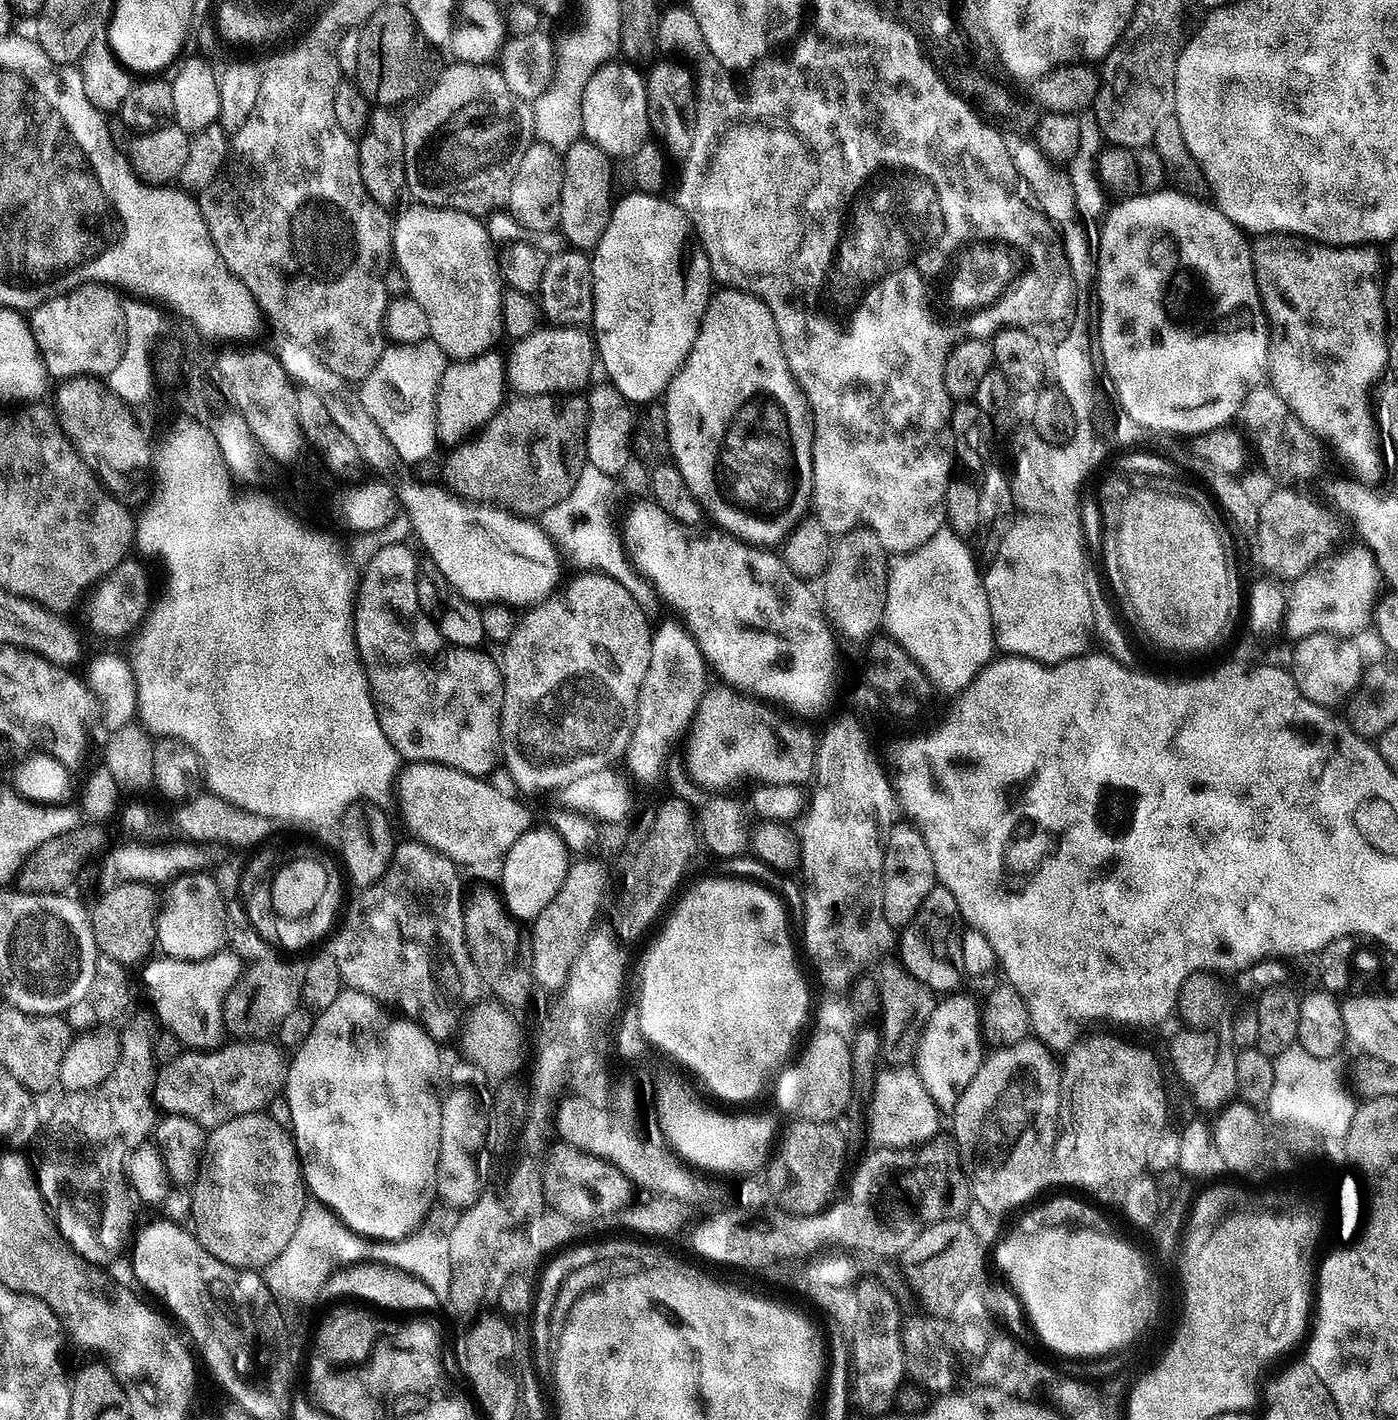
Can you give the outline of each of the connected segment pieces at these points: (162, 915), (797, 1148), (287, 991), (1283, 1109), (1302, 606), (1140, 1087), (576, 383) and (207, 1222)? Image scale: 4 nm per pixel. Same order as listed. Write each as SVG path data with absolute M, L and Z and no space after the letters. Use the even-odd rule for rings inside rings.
M204 870L185 872L167 881L163 889L162 899L156 913L156 943L163 955L171 956L173 960L205 960L225 947L224 918L226 901L220 896L215 878Z
M797 1119L795 1123L789 1126L780 1149L775 1149L767 1161L766 1187L771 1199L777 1200L775 1203L785 1212L814 1215L833 1203L832 1195L844 1172L844 1136L832 1122Z
M253 960L241 971L240 977L224 999L224 1027L233 1037L245 1040L268 1038L276 1027L290 1014L290 1010L301 1007L299 967L287 964L284 960Z
M1292 1044L1272 1062L1274 1066L1274 1088L1270 1090L1267 1105L1275 1106L1284 1118L1292 1118L1296 1128L1317 1128L1328 1132L1329 1141L1336 1142L1350 1130L1350 1122L1358 1107L1353 1089L1344 1085L1344 1076L1333 1058L1314 1058L1300 1044ZM1356 1099L1356 1100L1355 1100Z
M1361 550L1361 552L1343 552L1337 551L1335 554L1328 556L1325 560L1314 565L1306 574L1302 574L1297 580L1291 581L1290 587L1286 594L1292 598L1292 608L1284 606L1284 622L1282 628L1292 628L1292 632L1287 636L1289 641L1295 642L1306 638L1304 632L1318 634L1316 628L1321 632L1331 632L1333 636L1351 637L1352 632L1360 632L1369 623L1372 610L1374 607L1374 595L1372 591L1382 582L1380 569L1376 566L1376 559L1371 552Z
M1116 1036L1077 1039L1063 1057L1060 1069L1060 1130L1056 1133L1054 1150L1055 1175L1076 1188L1104 1188L1119 1180L1127 1182L1145 1171L1149 1143L1169 1120L1160 1064L1150 1049L1139 1048Z
M538 326L530 334L526 334L526 338L515 341L512 354L508 354L506 358L506 371L508 374L508 383L513 389L517 388L517 393L523 394L525 396L551 396L553 394L576 394L581 390L587 389L589 387L590 381L593 379L592 367L595 369L598 364L598 357L596 355L596 346L593 337L589 335L587 331L584 333L585 329L580 326Z
M263 1111L230 1118L222 1126L208 1132L208 1145L204 1148L203 1175L212 1184L197 1182L192 1189L192 1219L196 1224L194 1235L201 1246L210 1250L213 1260L221 1260L235 1268L263 1270L290 1243L306 1207L304 1175L300 1173L300 1160L296 1157L296 1141L285 1125Z

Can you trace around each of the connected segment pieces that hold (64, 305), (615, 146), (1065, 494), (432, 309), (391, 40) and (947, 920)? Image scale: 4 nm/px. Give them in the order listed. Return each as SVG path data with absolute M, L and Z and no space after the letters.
M83 284L72 288L62 296L51 296L37 308L31 309L27 317L28 329L36 343L36 351L48 371L49 377L67 378L70 376L107 377L118 366L126 342L126 318L124 317L124 300L111 284Z
M632 62L601 64L582 90L582 136L594 142L607 156L631 158L650 140L648 82Z
M1025 430L1017 438L1012 452L1016 455L1016 473L1013 471L1010 476L1012 499L1015 511L1020 511L1021 516L1005 530L996 548L996 557L989 562L988 569L983 569L984 593L990 606L995 647L1009 656L1021 656L1043 664L1046 660L1059 660L1080 651L1087 636L1089 604L1081 583L1075 498L1084 460L1080 460L1076 452L1068 452L1066 444L1051 444L1031 430Z
M419 202L409 203L409 208L404 208L400 213L395 213L392 222L392 254L394 257L395 267L402 270L402 274L408 283L408 295L418 302L418 306L422 306L422 310L426 310L426 318L430 318L430 338L434 343L444 351L445 357L449 361L453 360L469 360L475 356L480 356L483 352L489 351L493 347L492 344L496 340L496 335L501 335L500 327L500 293L502 291L502 281L498 271L498 256L494 251L492 240L488 237L488 229L477 217L459 212L458 210L450 210L449 208L431 208L429 204Z
M391 4L378 9L359 29L361 37L358 41L358 64L354 82L360 87L361 94L376 106L397 106L396 104L402 103L403 100L411 101L417 95L416 40L418 41L418 29L412 23L412 16L407 7L400 5L399 8L398 5Z
M935 887L930 890L922 904L918 906L916 913L908 924L903 925L900 936L899 963L918 982L922 982L931 988L936 994L951 994L961 987L962 977L962 946L960 945L961 933L956 932L956 899L950 890Z

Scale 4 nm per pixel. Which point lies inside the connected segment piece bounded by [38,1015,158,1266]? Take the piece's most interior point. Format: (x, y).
(81, 1176)

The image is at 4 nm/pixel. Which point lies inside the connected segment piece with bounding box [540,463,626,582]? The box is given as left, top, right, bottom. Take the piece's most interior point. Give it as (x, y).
(581, 525)

